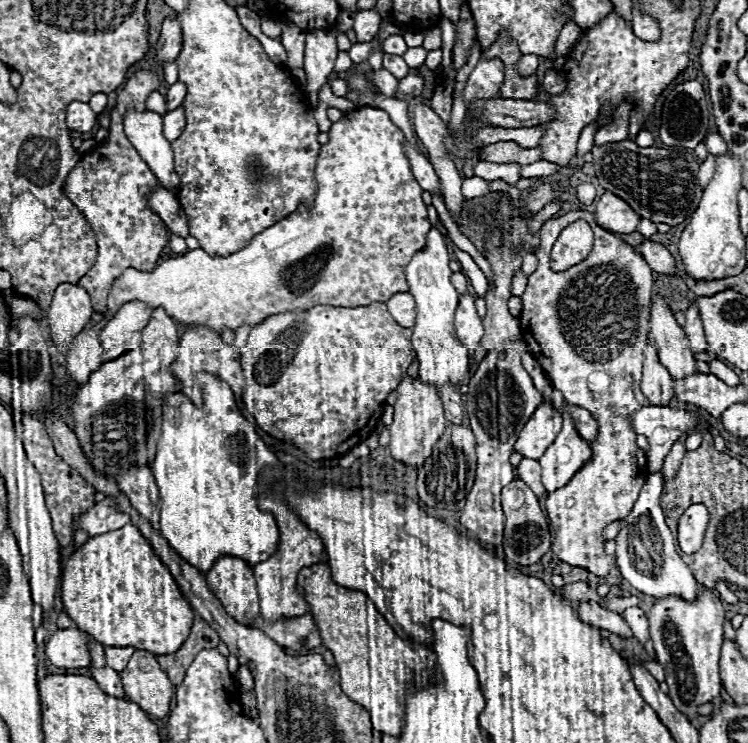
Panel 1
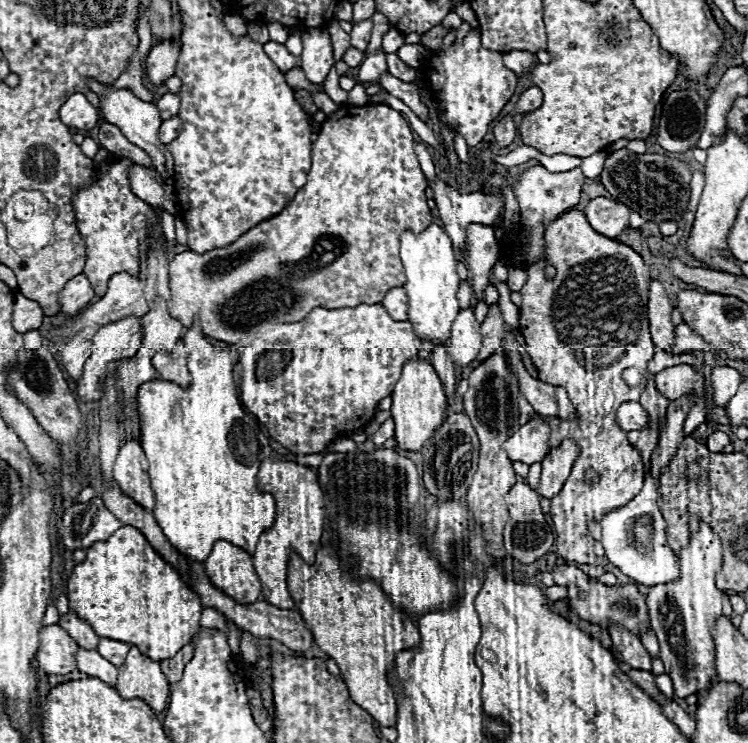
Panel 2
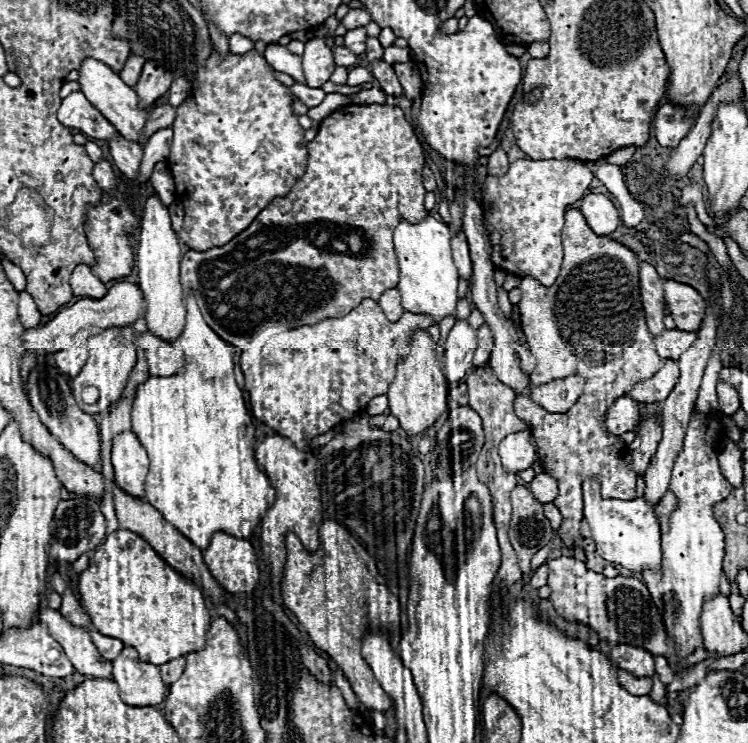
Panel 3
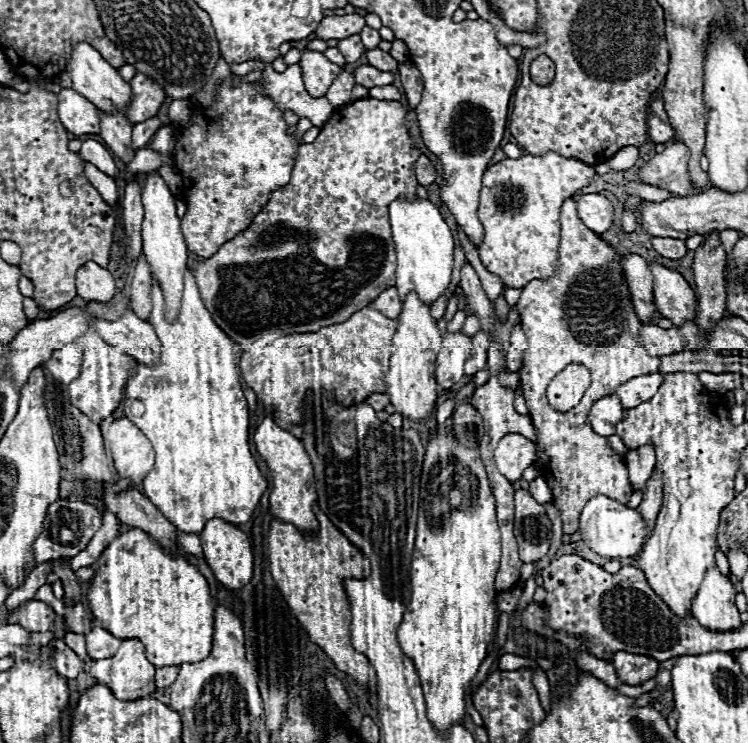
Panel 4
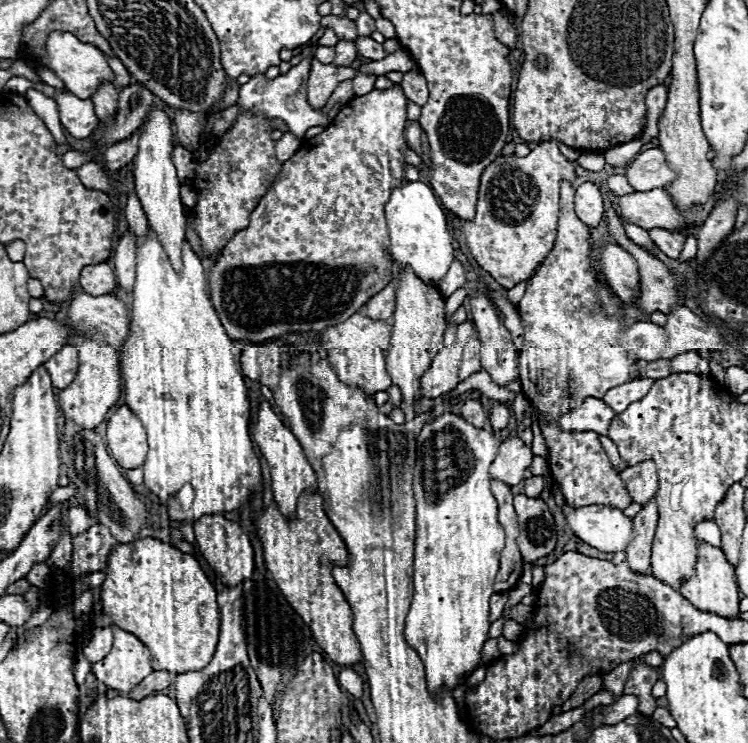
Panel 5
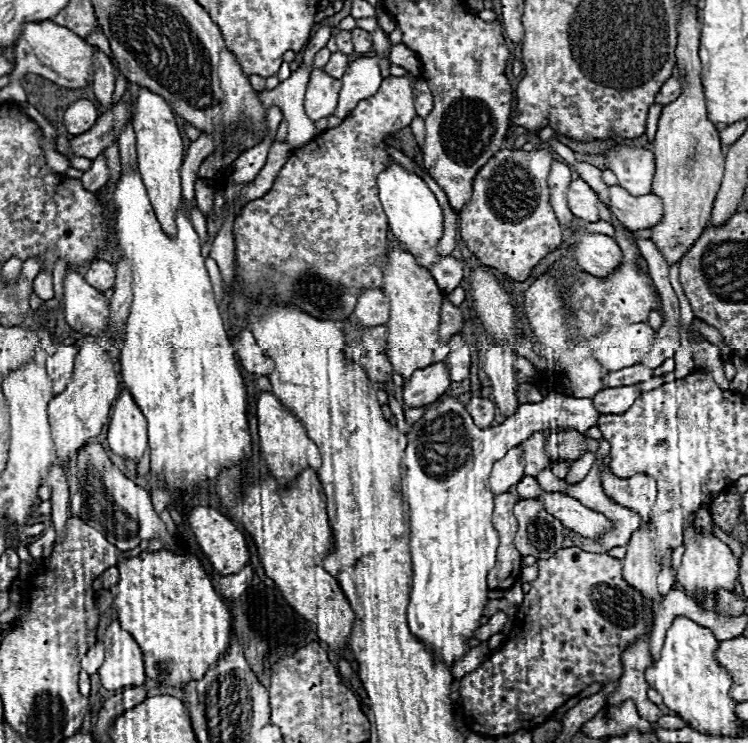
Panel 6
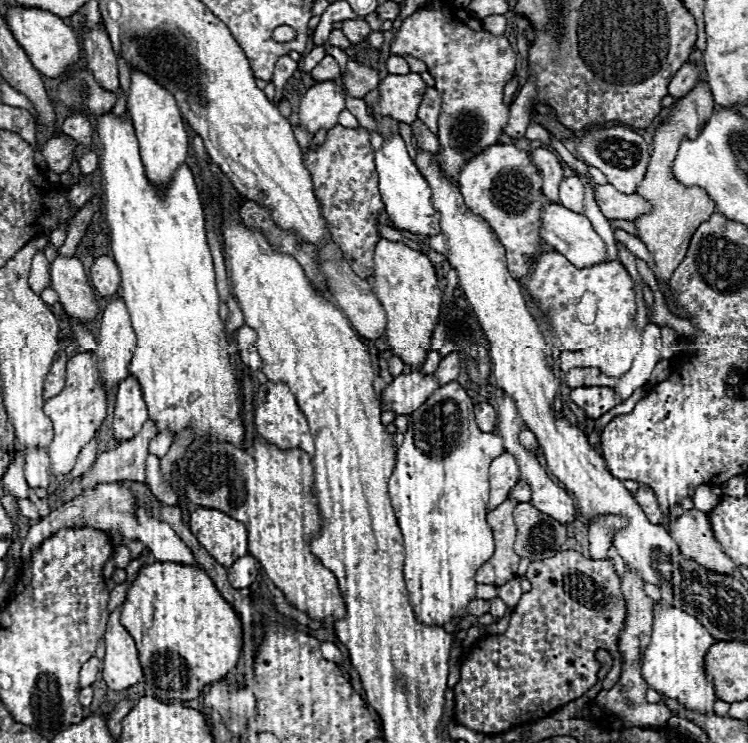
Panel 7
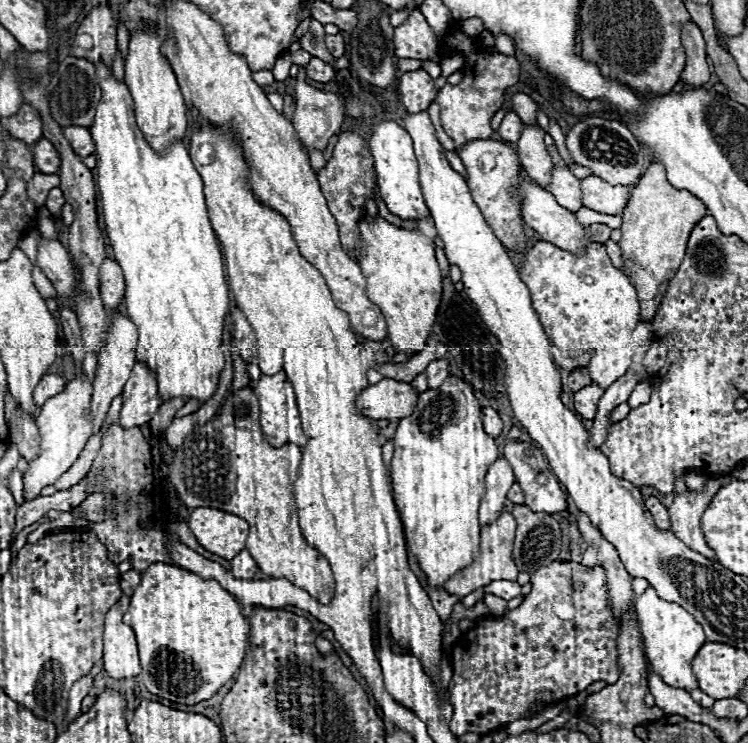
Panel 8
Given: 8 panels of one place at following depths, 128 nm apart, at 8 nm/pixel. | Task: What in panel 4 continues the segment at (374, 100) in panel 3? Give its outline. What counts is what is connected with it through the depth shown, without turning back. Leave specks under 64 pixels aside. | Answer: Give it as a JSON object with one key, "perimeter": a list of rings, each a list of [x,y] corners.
{"perimeter":[[[386,84],[386,86],[374,86],[370,92],[368,92],[370,98],[378,98],[378,100],[398,100],[402,102],[408,110],[412,110],[406,102],[406,96],[394,86],[394,84]]]}

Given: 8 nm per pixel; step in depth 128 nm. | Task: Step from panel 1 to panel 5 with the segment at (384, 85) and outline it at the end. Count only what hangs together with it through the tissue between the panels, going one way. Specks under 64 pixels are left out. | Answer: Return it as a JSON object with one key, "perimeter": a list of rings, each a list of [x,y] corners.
{"perimeter":[[[362,10],[360,16],[356,18],[356,26],[358,26],[360,36],[370,36],[372,30],[374,30],[374,20],[370,18],[370,14],[366,10]]]}

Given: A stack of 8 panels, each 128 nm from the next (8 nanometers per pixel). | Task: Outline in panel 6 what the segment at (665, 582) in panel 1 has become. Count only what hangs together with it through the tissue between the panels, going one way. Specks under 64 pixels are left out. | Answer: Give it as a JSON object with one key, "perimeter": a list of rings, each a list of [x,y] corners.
{"perimeter":[[[540,492],[542,506],[558,518],[566,528],[586,536],[586,538],[598,538],[604,532],[610,530],[610,520],[604,518],[598,512],[592,512],[590,508],[582,506],[576,498],[570,498],[562,492]]]}

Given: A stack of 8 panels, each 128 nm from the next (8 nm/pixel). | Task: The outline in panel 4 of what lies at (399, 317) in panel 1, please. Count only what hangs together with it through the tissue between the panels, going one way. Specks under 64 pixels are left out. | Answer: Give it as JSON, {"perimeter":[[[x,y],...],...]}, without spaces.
{"perimeter":[[[392,286],[388,290],[384,290],[376,300],[372,300],[370,304],[372,308],[380,310],[386,318],[398,318],[400,310],[402,310],[402,302],[398,298],[398,290]]]}

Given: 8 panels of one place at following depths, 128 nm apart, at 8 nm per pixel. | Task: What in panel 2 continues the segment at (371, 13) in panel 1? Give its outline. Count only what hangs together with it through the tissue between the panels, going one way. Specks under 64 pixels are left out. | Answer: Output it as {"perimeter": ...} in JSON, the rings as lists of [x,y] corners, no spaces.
{"perimeter":[[[364,20],[364,22],[354,24],[354,28],[350,32],[350,46],[364,52],[370,42],[370,32],[372,32],[372,20]]]}

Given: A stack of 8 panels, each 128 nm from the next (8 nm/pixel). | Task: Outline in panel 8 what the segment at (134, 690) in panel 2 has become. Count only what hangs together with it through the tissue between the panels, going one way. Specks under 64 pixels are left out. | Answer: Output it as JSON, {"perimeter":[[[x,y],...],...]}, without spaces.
{"perimeter":[[[122,596],[108,610],[106,626],[104,626],[104,668],[116,680],[132,678],[140,674],[134,630],[122,622],[128,604],[130,604],[130,596]]]}

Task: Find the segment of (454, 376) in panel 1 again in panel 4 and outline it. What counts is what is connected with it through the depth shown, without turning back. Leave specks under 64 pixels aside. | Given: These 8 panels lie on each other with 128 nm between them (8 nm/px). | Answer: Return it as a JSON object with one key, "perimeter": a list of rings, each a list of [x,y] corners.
{"perimeter":[[[414,196],[410,200],[396,198],[390,204],[390,224],[398,256],[396,288],[400,290],[400,298],[404,300],[408,292],[416,290],[420,300],[428,304],[438,300],[450,284],[454,262],[454,236],[440,210],[430,200],[420,196]]]}

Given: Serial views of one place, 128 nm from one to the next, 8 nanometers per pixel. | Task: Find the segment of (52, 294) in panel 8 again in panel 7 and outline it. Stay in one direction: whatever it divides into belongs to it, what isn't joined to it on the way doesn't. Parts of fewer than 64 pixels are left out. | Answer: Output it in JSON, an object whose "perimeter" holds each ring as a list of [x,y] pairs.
{"perimeter":[[[36,250],[30,270],[30,288],[38,295],[49,285],[49,265],[42,250]]]}

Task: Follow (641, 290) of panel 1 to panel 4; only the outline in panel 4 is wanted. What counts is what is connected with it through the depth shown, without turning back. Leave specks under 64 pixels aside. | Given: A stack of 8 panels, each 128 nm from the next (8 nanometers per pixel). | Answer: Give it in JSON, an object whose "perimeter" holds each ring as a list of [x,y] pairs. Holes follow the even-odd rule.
{"perimeter":[[[574,198],[564,200],[560,208],[560,224],[560,246],[554,274],[548,280],[528,282],[522,288],[516,308],[520,312],[520,326],[528,338],[528,350],[524,352],[520,368],[520,384],[538,434],[540,474],[552,488],[554,504],[562,516],[564,534],[574,534],[588,498],[602,494],[620,504],[628,504],[632,494],[624,458],[608,446],[604,436],[598,436],[592,426],[586,424],[588,410],[592,402],[612,394],[616,386],[636,376],[658,372],[660,358],[650,356],[638,340],[642,322],[634,308],[630,308],[632,302],[622,278],[620,256],[580,222]],[[570,362],[584,364],[590,370],[592,382],[578,406],[568,412],[556,412],[546,398],[546,388]]]}

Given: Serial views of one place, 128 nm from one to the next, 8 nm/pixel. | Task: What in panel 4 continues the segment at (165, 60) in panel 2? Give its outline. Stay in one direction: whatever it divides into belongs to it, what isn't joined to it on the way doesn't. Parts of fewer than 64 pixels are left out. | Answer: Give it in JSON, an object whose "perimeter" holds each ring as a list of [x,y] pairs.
{"perimeter":[[[136,74],[130,80],[130,88],[132,88],[132,96],[130,96],[130,104],[126,110],[128,122],[140,124],[140,122],[156,116],[166,98],[164,90],[144,74]]]}

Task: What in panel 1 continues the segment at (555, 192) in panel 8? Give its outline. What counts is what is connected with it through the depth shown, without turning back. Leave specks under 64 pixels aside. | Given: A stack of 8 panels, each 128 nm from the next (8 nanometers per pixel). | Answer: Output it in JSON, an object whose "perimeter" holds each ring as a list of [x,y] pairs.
{"perimeter":[[[608,192],[598,200],[594,216],[604,230],[614,234],[630,234],[640,222],[640,216],[622,198]]]}

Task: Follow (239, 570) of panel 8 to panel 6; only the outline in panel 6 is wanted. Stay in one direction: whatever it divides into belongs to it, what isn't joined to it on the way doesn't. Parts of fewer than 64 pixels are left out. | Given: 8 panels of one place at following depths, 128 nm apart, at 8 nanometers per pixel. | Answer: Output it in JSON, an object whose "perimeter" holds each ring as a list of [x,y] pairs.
{"perimeter":[[[246,564],[240,572],[224,576],[218,584],[218,590],[226,600],[238,600],[240,594],[248,588],[250,580],[252,580],[252,568],[250,568],[250,564]]]}

